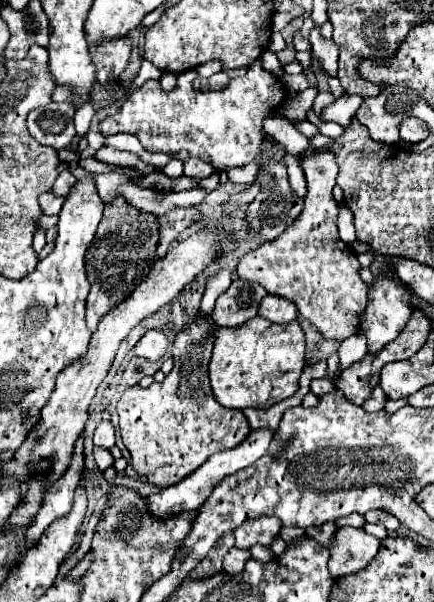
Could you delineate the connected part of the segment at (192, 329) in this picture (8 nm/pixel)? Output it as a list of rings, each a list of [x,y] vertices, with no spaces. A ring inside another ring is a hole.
[[[193,318],[173,342],[175,368],[161,384],[149,388],[131,386],[123,392],[117,414],[119,434],[131,454],[131,466],[149,484],[169,488],[195,472],[211,454],[237,448],[251,432],[241,410],[223,408],[209,386],[207,366],[211,358],[209,320]]]

